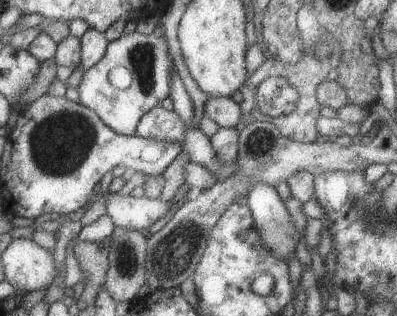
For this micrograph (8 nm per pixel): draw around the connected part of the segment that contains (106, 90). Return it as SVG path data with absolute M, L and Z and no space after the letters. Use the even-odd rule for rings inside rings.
M160 26L149 35L127 33L108 43L103 57L83 72L81 82L76 87L78 103L91 109L104 125L118 135L134 135L139 119L169 95L169 79L176 70L167 48L164 30ZM116 66L122 66L131 73L131 85L127 89L116 89L107 79L109 70Z

